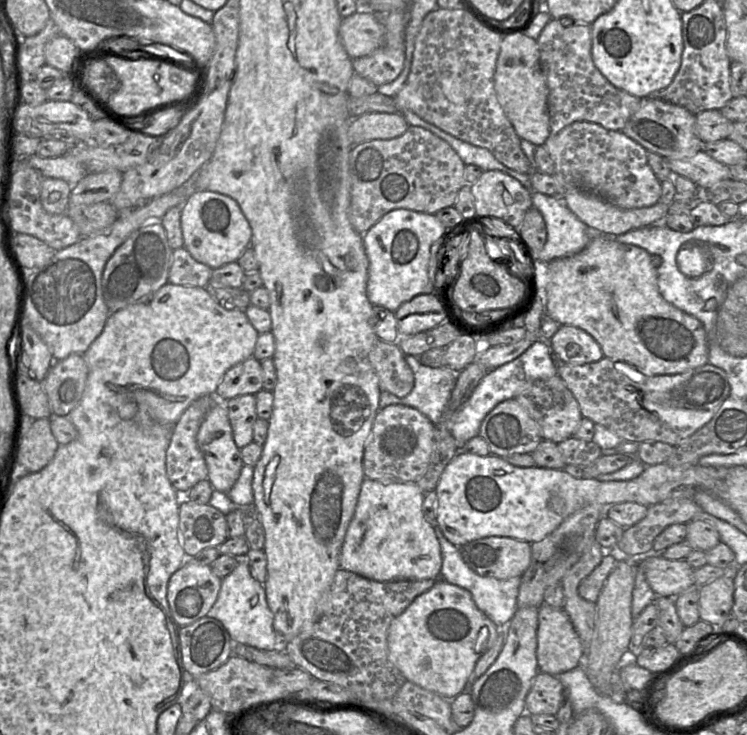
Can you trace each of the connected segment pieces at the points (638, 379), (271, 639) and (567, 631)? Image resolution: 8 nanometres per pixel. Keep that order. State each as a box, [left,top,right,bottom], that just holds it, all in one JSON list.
[[557,357,730,447],[207,554,285,651],[537,607,586,676]]

